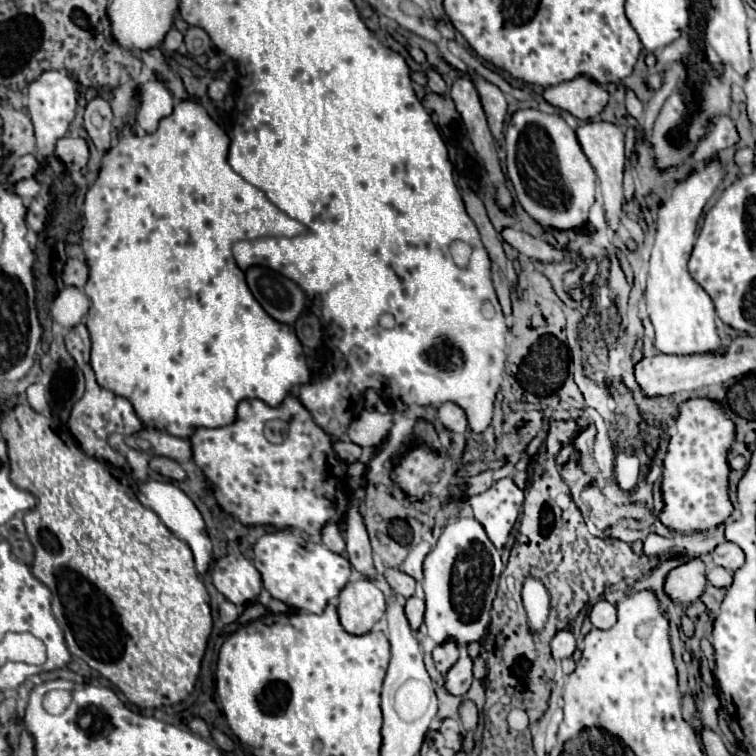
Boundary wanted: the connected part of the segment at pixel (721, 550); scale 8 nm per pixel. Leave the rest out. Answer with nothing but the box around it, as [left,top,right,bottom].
[712,540,744,570]

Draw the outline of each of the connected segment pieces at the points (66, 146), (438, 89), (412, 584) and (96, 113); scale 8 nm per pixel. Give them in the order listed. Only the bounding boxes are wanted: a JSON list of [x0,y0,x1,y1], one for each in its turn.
[[54,138,88,172],[428,70,448,96],[386,568,416,598],[84,98,112,154]]

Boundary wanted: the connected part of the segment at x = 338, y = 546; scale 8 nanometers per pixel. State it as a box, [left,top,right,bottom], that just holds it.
[322,524,344,552]

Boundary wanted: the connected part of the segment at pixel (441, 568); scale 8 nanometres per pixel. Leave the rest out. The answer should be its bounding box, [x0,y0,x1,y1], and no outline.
[422,518,502,648]

